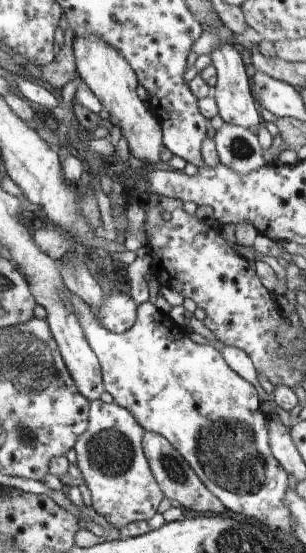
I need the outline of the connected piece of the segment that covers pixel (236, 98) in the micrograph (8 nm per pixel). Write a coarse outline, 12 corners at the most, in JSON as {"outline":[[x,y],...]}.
{"outline":[[224,42],[209,56],[212,95],[226,123],[260,126],[238,50]]}

